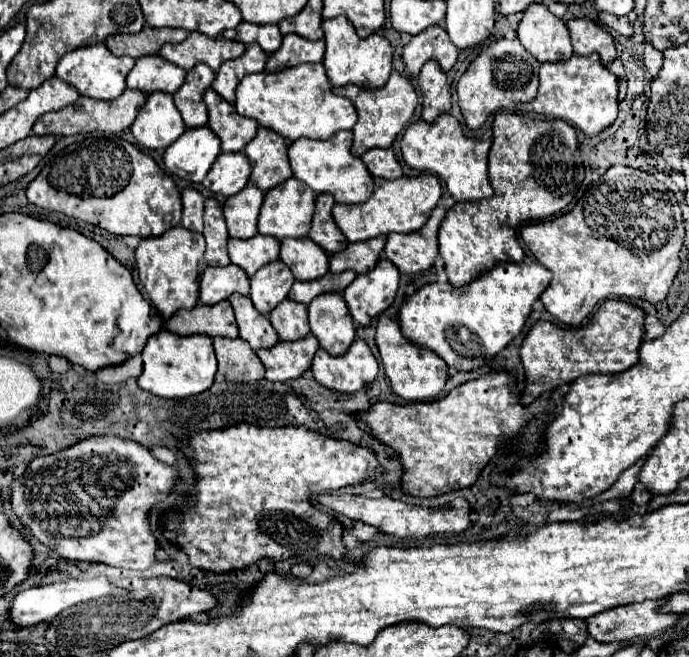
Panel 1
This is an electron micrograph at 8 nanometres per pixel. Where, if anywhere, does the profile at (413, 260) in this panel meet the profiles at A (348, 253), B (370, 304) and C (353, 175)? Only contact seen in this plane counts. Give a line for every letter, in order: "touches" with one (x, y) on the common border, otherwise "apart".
A: touches (384, 245)
B: touches (392, 263)
C: apart

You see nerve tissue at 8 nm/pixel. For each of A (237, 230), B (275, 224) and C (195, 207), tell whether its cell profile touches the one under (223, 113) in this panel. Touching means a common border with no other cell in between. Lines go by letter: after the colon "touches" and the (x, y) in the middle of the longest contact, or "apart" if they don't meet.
A: apart
B: apart
C: apart

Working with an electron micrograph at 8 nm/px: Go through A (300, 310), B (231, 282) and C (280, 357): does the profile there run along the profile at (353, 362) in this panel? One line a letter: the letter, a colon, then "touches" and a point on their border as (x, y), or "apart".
A: apart
B: apart
C: touches (313, 357)

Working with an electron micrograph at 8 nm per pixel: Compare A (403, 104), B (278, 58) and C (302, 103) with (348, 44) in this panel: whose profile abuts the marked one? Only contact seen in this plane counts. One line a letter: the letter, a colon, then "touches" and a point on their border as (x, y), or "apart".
A: touches (365, 87)
B: touches (324, 50)
C: touches (326, 75)

